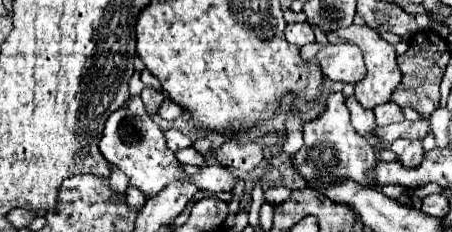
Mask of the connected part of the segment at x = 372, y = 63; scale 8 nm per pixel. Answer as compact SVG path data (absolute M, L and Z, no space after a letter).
M352 25L348 29L338 29L334 33L328 33L328 41L330 43L338 43L338 41L350 41L354 45L360 47L362 55L364 55L364 61L366 61L366 77L356 85L356 99L358 103L364 107L364 109L374 109L376 105L382 105L382 103L388 103L392 93L396 91L400 79L402 79L402 73L398 71L398 65L396 65L396 53L394 53L394 47L390 43L386 43L374 29L366 27L366 25Z

